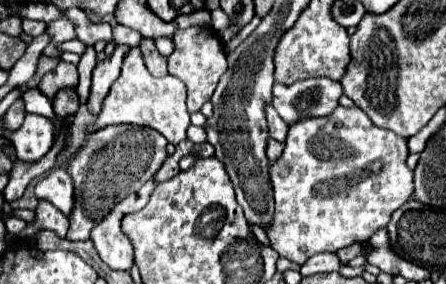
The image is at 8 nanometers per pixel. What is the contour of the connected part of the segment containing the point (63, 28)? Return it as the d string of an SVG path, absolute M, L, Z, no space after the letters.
M56 19L56 21L52 21L52 23L48 23L48 29L46 29L50 35L52 35L52 43L44 49L44 55L60 55L60 51L56 49L62 41L68 41L68 39L72 39L72 37L76 37L76 33L74 33L74 27L72 27L72 23L68 21L68 19Z

